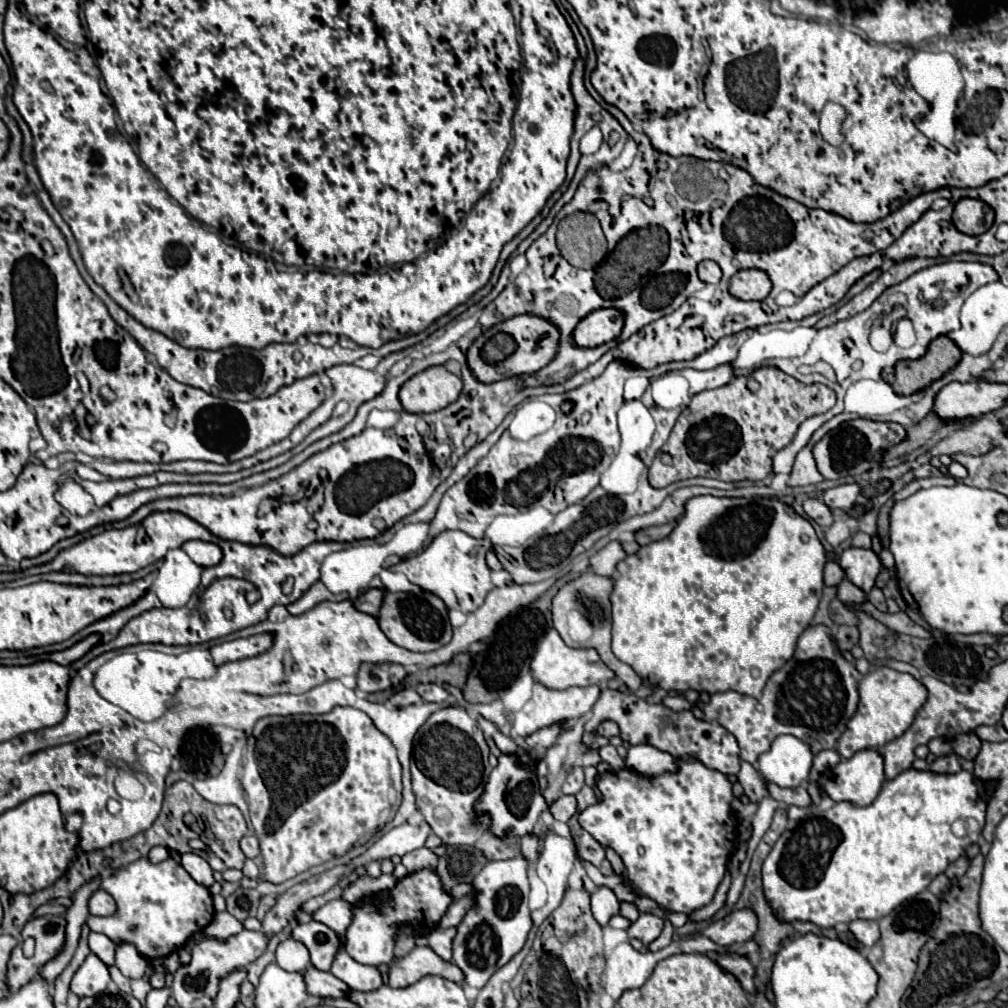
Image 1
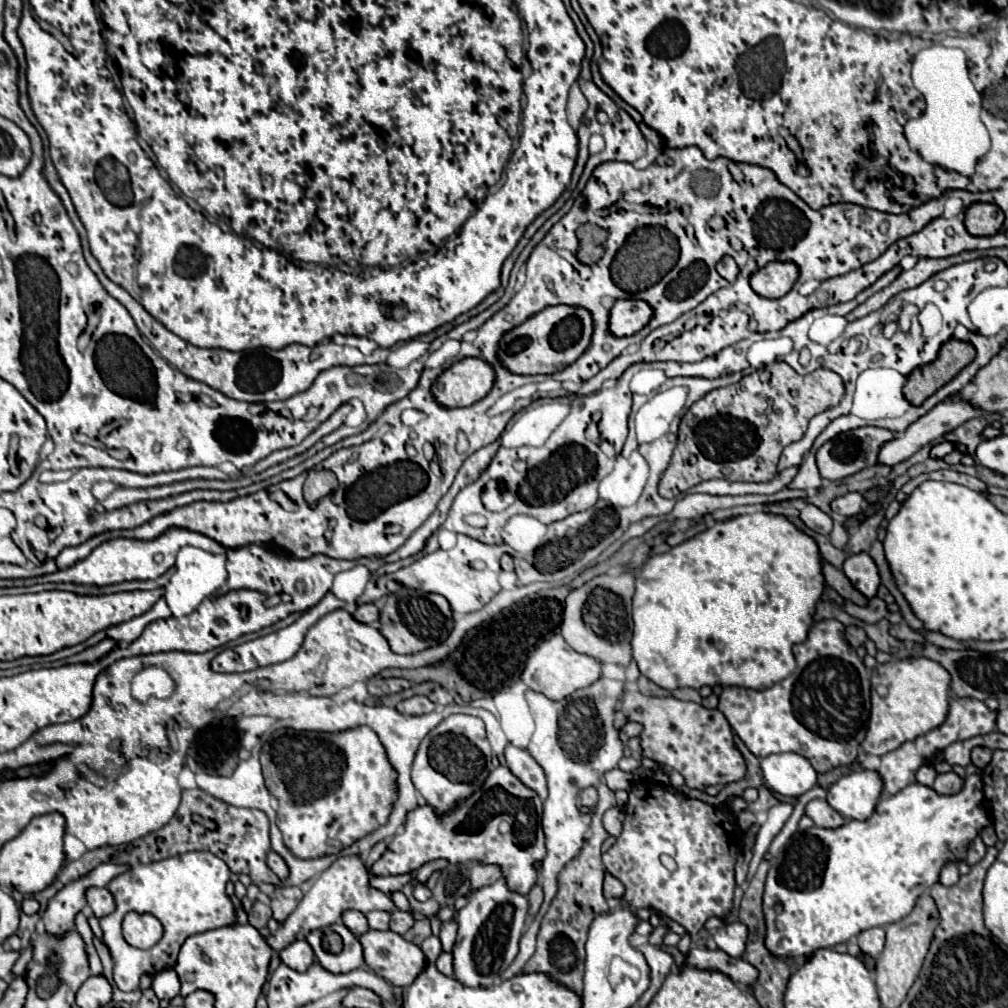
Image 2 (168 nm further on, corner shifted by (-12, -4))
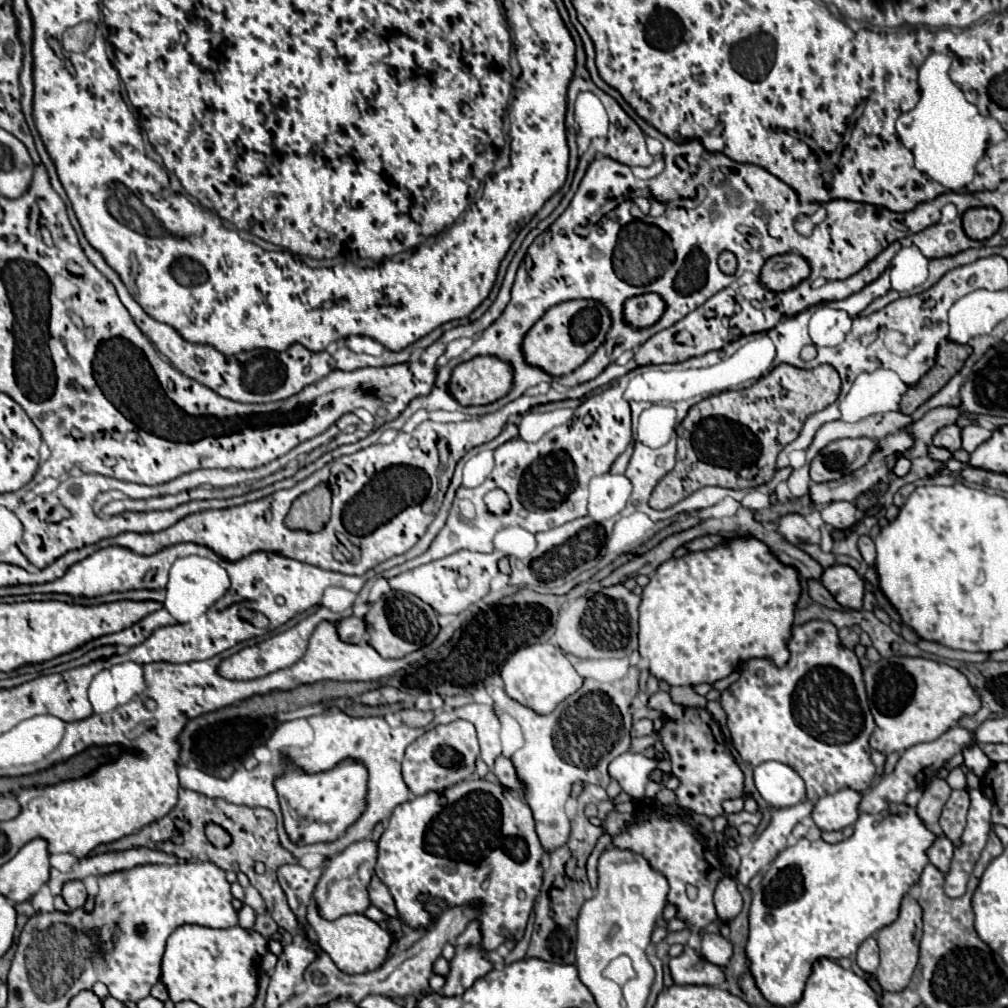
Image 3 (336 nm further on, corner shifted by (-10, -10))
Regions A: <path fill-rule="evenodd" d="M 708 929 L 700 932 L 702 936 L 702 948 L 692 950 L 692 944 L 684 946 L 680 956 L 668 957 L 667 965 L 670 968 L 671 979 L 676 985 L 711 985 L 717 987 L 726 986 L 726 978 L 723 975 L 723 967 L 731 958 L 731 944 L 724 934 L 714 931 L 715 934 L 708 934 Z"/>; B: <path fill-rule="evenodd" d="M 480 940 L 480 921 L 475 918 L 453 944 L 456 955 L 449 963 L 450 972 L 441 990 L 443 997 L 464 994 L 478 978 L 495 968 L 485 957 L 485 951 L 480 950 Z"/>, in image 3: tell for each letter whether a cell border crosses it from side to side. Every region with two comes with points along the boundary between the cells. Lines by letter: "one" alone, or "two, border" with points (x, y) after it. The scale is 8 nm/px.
A: two, border (698, 949), (698, 952), (706, 960), (722, 967)
B: one

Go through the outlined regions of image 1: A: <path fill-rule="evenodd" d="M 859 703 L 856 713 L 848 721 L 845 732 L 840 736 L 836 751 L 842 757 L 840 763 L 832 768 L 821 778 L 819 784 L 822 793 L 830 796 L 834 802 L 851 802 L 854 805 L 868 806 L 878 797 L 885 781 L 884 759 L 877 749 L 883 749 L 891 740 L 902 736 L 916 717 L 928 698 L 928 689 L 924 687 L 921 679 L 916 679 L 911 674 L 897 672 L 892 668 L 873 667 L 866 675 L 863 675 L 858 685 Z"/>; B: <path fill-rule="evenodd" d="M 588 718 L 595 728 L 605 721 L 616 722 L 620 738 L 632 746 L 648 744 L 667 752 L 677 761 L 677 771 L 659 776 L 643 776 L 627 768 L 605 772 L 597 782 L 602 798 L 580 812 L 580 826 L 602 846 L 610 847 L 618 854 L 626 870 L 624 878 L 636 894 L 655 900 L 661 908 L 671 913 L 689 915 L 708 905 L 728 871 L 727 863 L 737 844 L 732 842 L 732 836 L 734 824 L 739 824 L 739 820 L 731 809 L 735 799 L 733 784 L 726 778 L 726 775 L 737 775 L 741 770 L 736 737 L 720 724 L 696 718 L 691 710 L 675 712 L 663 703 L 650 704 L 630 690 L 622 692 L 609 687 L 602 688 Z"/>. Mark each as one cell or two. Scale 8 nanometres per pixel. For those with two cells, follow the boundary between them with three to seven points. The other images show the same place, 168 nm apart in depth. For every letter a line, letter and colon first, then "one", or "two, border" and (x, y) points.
A: two, border (875, 750), (873, 748), (860, 749), (849, 757), (842, 759)
B: two, border (677, 761), (689, 757), (700, 761), (712, 769), (721, 771), (725, 775)

